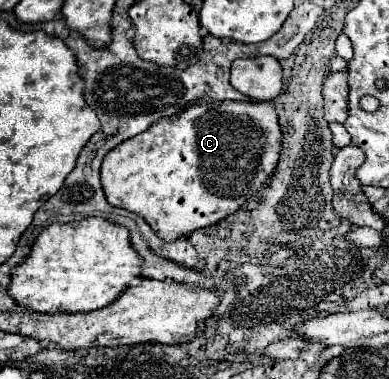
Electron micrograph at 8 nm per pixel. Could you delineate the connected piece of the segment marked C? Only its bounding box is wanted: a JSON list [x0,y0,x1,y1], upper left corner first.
[100,101,282,241]

